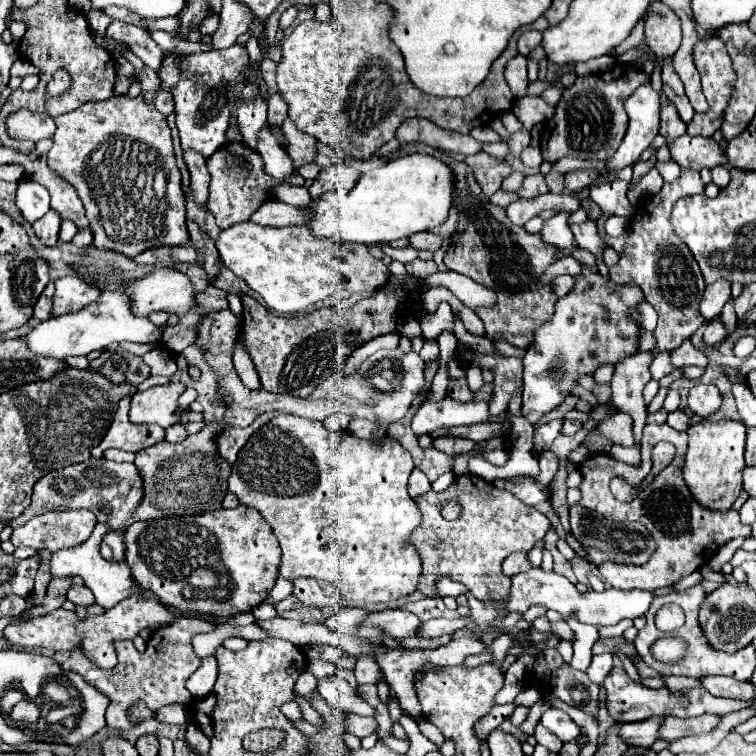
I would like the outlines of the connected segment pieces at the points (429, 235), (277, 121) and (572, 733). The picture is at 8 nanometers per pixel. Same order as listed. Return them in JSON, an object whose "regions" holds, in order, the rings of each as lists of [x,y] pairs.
{"regions":[[[[418,232],[414,236],[410,236],[410,244],[417,250],[429,250],[435,252],[442,246],[444,238],[434,234],[434,232]]],[[[280,92],[270,96],[270,100],[268,100],[268,126],[280,126],[284,122],[284,118],[288,116],[286,110],[288,110],[288,106],[286,106],[284,98],[280,96]]],[[[550,706],[542,714],[540,724],[544,728],[548,728],[552,734],[556,734],[562,742],[570,742],[570,740],[578,738],[578,734],[580,734],[580,728],[574,724],[574,720],[564,710],[560,710],[556,706]]]]}

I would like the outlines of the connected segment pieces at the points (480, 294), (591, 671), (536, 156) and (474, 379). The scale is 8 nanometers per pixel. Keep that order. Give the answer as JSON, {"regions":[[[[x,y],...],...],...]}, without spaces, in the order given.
{"regions":[[[[447,270],[428,276],[425,281],[430,287],[444,286],[470,308],[493,306],[496,302],[495,290],[486,288],[472,279]]],[[[610,653],[593,655],[591,664],[586,670],[590,680],[596,684],[602,684],[608,672],[614,667],[613,655]]],[[[528,146],[522,150],[522,162],[530,168],[538,168],[542,164],[542,154],[538,146]]],[[[470,367],[467,370],[466,379],[468,381],[469,388],[471,391],[476,391],[482,387],[485,382],[482,378],[482,370],[478,367]]]]}

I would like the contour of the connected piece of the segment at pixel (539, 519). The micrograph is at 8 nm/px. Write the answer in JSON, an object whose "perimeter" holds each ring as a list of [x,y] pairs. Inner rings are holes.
{"perimeter":[[[480,476],[454,478],[448,490],[428,492],[416,498],[422,512],[422,524],[412,534],[412,542],[422,558],[422,576],[418,590],[424,596],[436,596],[434,582],[440,576],[462,582],[482,604],[504,606],[510,596],[510,578],[500,572],[502,560],[513,552],[528,553],[536,542],[544,538],[550,528],[550,520],[536,508],[524,504],[514,494],[496,488],[492,482]],[[456,500],[462,508],[456,520],[442,516],[442,504]]]}

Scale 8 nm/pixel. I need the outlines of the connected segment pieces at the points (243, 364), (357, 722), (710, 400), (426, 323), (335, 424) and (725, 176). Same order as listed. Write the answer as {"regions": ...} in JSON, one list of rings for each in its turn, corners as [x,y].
{"regions":[[[[242,340],[234,342],[234,368],[236,368],[236,372],[242,378],[246,388],[260,388],[256,368],[254,368],[252,358],[250,358],[250,354],[246,350],[246,344]]],[[[346,714],[344,716],[346,720],[346,730],[358,738],[364,738],[364,736],[370,736],[378,724],[374,720],[374,716],[356,716],[356,714]]],[[[698,382],[688,392],[688,408],[702,418],[714,414],[720,408],[720,404],[722,404],[722,396],[714,384]]],[[[440,302],[438,310],[434,314],[426,314],[422,318],[422,334],[424,334],[424,338],[430,338],[430,328],[434,328],[434,334],[440,334],[444,330],[454,328],[454,314],[450,310],[450,304]]],[[[330,414],[326,420],[324,420],[324,426],[330,428],[330,430],[346,430],[348,424],[352,422],[352,416],[350,414]]],[[[716,166],[712,168],[712,182],[718,188],[726,188],[730,184],[730,170],[726,166]]]]}

